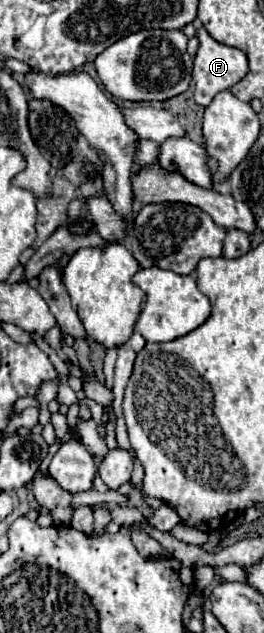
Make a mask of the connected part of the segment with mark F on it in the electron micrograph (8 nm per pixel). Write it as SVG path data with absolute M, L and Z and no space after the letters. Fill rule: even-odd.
M204 27L198 29L198 39L200 39L200 49L198 49L198 55L194 57L194 71L192 71L192 79L196 83L194 99L196 99L198 105L208 107L212 103L212 99L220 91L230 89L242 77L246 77L246 73L248 73L248 57L240 49L228 47L224 43L218 43L216 39L212 39Z

